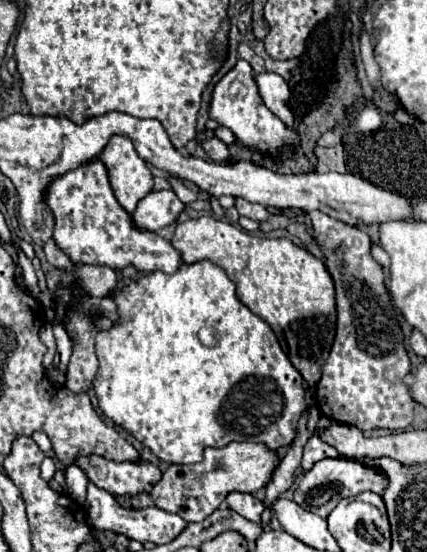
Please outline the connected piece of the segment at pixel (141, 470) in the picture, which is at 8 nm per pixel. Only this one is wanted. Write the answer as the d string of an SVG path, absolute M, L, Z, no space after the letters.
M78 456L74 460L90 482L110 494L140 494L150 492L162 478L162 470L150 462L112 462L102 456Z

